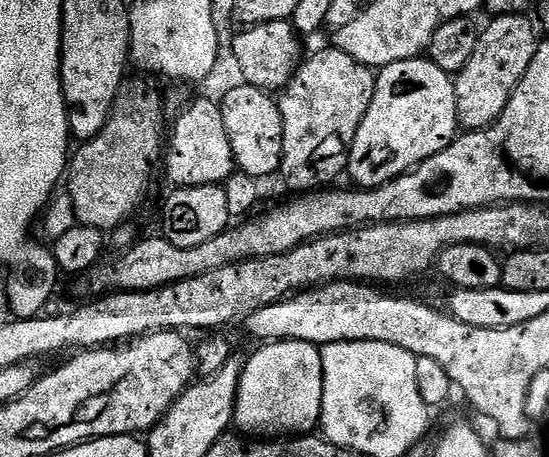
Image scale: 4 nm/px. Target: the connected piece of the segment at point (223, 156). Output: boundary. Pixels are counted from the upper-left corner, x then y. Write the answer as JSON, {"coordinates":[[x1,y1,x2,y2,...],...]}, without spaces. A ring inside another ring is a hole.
{"coordinates":[[203,96,190,103,177,117,173,134,168,134,163,149,163,167,169,176,170,186,190,189,204,185,224,186,235,171,231,139,227,139,227,127,223,123,220,104,209,102]]}

